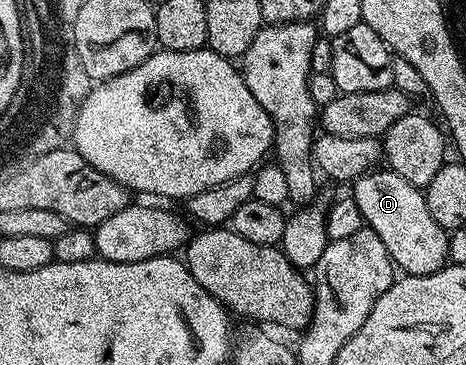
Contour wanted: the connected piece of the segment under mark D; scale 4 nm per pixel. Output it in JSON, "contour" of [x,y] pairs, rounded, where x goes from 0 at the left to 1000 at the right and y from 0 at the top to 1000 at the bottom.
{"contour":[[[794,466],[755,496],[753,534],[770,564],[777,605],[830,674],[835,710],[867,753],[933,751],[964,710],[964,636],[916,575],[906,518],[882,510],[873,488],[833,466]]]}

